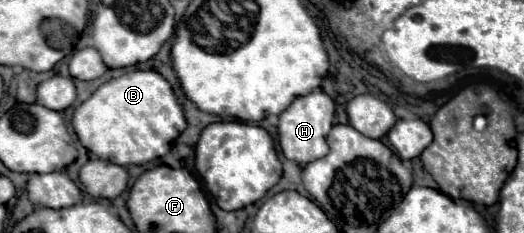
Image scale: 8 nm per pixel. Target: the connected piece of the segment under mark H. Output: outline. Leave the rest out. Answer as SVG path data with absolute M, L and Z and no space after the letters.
M315 89L309 95L297 97L279 115L277 133L279 133L279 145L281 145L283 155L289 161L295 161L299 165L307 165L307 163L327 155L329 147L327 147L325 137L329 135L329 131L333 127L333 117L335 117L335 103L333 103L333 99L323 89Z

